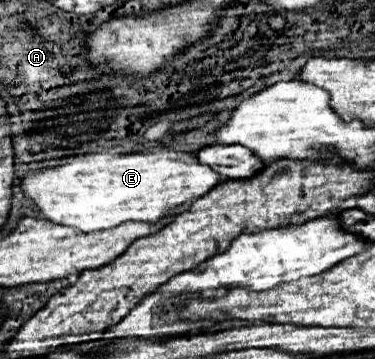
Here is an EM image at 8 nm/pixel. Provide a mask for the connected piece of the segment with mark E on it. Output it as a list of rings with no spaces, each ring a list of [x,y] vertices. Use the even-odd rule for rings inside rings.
[[[158,149],[152,153],[126,153],[126,155],[108,155],[96,153],[90,159],[78,159],[74,163],[62,163],[56,167],[44,167],[36,171],[28,171],[22,181],[22,193],[34,203],[40,217],[54,221],[58,225],[70,225],[84,233],[100,231],[116,227],[124,221],[148,221],[156,223],[164,215],[172,213],[176,207],[188,201],[196,201],[204,193],[208,193],[222,179],[208,167],[200,165],[194,153],[174,151],[174,149]]]

